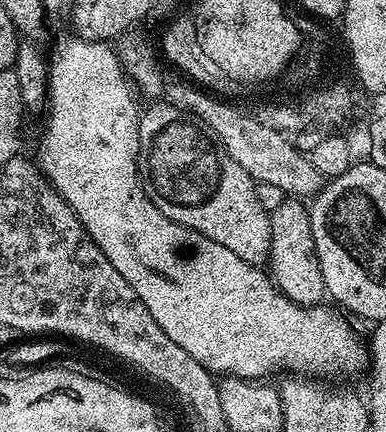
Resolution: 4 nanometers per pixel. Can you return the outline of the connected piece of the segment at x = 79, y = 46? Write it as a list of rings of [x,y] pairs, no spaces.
[[[70,37],[61,39],[56,44],[55,51],[49,54],[49,69],[47,72],[49,97],[45,111],[47,123],[44,124],[43,135],[39,138],[37,165],[47,181],[51,183],[51,187],[73,208],[73,212],[81,220],[81,224],[87,229],[87,235],[97,244],[97,248],[101,248],[101,252],[105,252],[109,264],[113,264],[113,268],[117,268],[117,272],[121,272],[121,276],[125,276],[129,288],[133,288],[133,292],[137,292],[141,304],[145,304],[145,308],[149,308],[149,316],[153,316],[153,320],[157,320],[161,332],[165,332],[165,336],[169,336],[169,340],[173,340],[173,344],[185,348],[185,352],[189,352],[189,356],[193,356],[193,360],[197,360],[215,376],[235,375],[246,380],[263,380],[267,378],[265,377],[266,374],[275,374],[278,370],[283,369],[287,369],[287,372],[295,376],[359,374],[362,370],[364,373],[369,366],[368,347],[365,345],[364,339],[362,342],[351,331],[350,324],[342,318],[344,315],[338,309],[335,309],[336,311],[330,310],[327,304],[302,306],[294,302],[279,290],[274,281],[260,267],[241,260],[241,256],[237,256],[237,252],[225,248],[225,244],[217,244],[213,240],[209,240],[209,236],[201,236],[201,232],[190,230],[173,220],[169,220],[169,216],[165,216],[165,212],[161,212],[161,208],[157,208],[157,204],[153,204],[151,197],[143,190],[143,179],[139,177],[139,120],[141,110],[140,107],[135,107],[135,98],[131,95],[133,86],[125,73],[124,63],[119,63],[118,56],[110,50],[110,45],[107,42],[90,42],[88,38]]]

